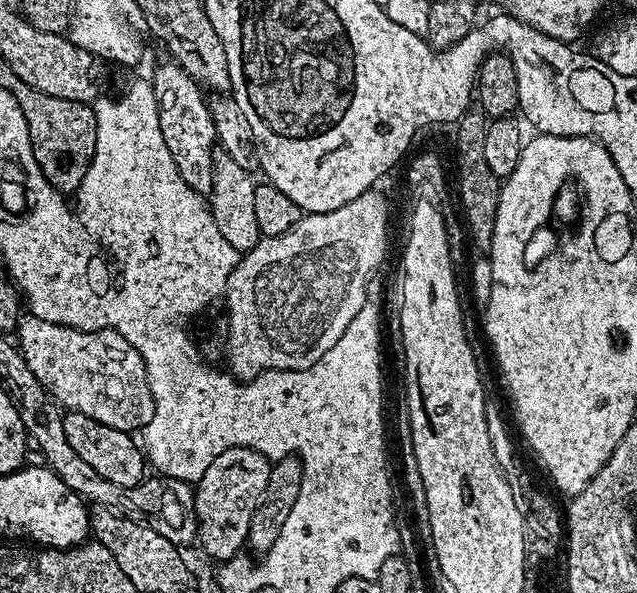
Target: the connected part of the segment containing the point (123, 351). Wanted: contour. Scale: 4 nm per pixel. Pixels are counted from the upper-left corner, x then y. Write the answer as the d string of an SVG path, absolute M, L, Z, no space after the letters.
M30 314L24 315L17 325L17 333L19 332L19 340L17 339L17 347L22 354L29 370L37 376L38 382L47 391L48 395L55 401L56 404L67 412L80 412L89 418L93 418L97 422L101 422L105 426L113 426L113 430L121 430L122 432L138 433L138 428L146 429L150 425L151 419L157 414L156 401L151 398L151 387L147 384L147 371L145 370L145 362L141 358L139 351L129 343L125 337L119 332L115 332L112 328L102 328L96 332L86 332L85 330L77 330L69 326L61 326L53 322L45 322L41 318Z

